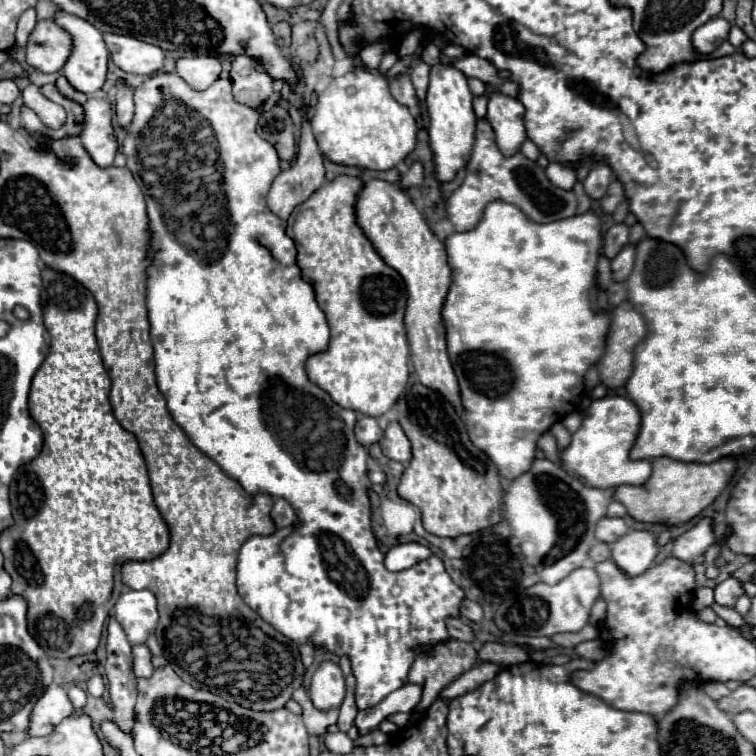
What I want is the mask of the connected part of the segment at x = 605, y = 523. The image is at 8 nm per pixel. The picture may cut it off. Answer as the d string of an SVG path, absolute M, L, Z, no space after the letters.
M602 518L596 526L596 538L606 544L612 544L614 540L618 540L618 536L624 536L626 532L628 526L622 518Z

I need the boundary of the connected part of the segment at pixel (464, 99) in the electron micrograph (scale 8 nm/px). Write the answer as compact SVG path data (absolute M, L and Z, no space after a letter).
M436 64L430 70L430 86L426 94L428 114L430 114L430 148L434 154L434 176L438 182L452 182L468 162L470 152L474 148L474 132L476 132L476 114L472 108L472 92L466 84L466 76L452 66Z

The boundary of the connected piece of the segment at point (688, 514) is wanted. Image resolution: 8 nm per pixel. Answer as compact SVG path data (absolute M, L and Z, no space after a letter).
M654 458L652 476L642 486L618 486L614 488L614 500L622 502L628 514L642 524L666 524L682 526L696 518L706 506L710 506L716 496L724 490L728 480L736 470L734 458L722 458L712 464L686 464L672 458Z

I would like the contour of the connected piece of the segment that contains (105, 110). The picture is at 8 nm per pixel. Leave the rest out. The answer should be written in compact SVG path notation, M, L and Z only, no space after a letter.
M90 98L84 104L84 130L80 138L98 166L112 166L118 150L112 116L114 108L104 98Z

